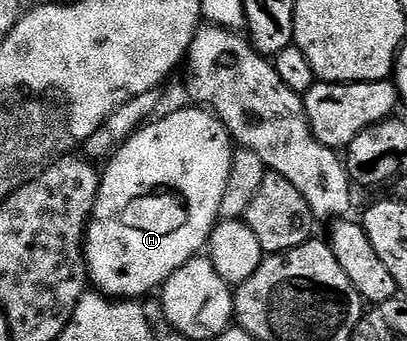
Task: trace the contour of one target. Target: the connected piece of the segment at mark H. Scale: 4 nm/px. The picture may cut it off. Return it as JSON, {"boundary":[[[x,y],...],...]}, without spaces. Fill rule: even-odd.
{"boundary":[[[191,109],[195,110],[175,110],[164,118],[148,121],[115,151],[106,163],[107,171],[102,171],[99,198],[87,223],[85,257],[90,285],[112,300],[139,300],[150,290],[158,291],[177,268],[208,245],[211,232],[220,221],[221,196],[225,196],[225,184],[229,182],[233,139],[210,109]]]}

